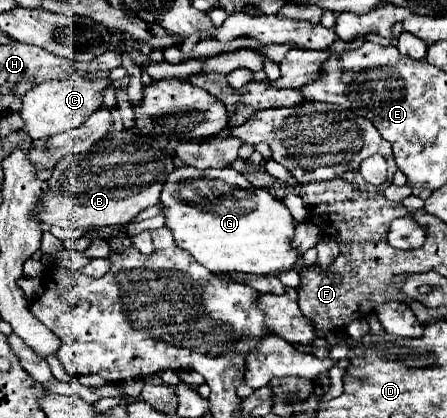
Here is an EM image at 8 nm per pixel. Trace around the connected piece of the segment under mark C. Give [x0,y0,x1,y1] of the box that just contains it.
[19,72,111,140]

